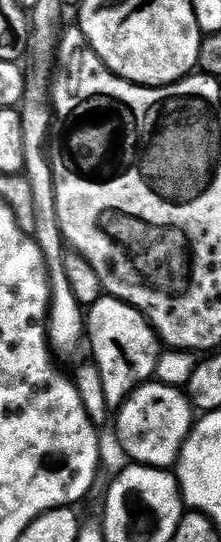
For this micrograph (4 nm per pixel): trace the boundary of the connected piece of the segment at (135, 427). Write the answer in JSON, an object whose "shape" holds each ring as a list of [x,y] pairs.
{"shape":[[[157,380],[145,381],[134,387],[129,397],[122,402],[118,412],[118,442],[122,445],[123,452],[130,457],[129,461],[140,466],[173,467],[177,463],[187,435],[196,422],[190,398],[179,387],[167,386]]]}

